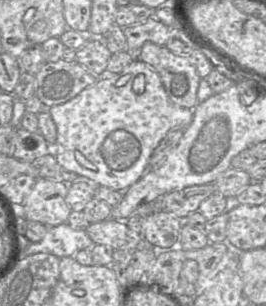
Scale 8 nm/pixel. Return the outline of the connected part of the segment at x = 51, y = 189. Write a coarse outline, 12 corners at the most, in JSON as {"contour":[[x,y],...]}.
{"contour":[[36,179],[24,218],[48,227],[67,222],[69,185]]}

